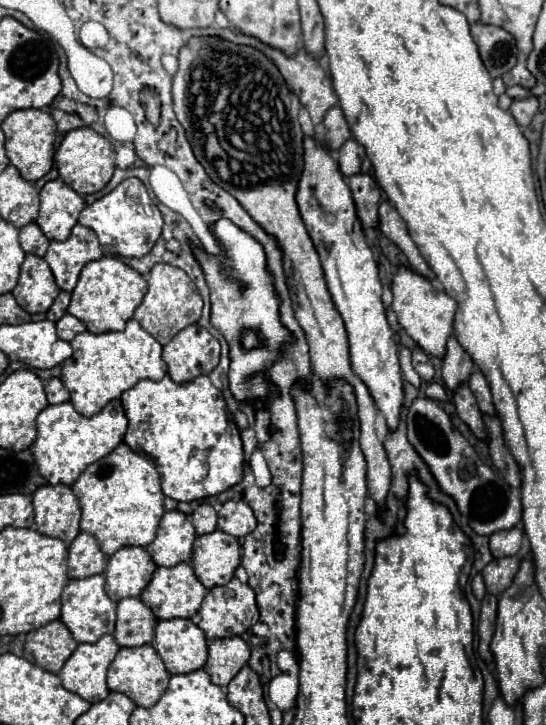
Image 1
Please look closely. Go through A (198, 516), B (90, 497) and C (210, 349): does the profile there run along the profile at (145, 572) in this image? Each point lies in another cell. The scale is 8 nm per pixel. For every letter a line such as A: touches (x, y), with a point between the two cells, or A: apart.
A: apart
B: touches (125, 546)
C: apart

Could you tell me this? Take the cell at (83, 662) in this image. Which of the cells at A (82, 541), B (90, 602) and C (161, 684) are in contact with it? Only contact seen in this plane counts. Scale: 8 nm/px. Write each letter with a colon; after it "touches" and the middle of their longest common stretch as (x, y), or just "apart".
A: apart
B: touches (97, 640)
C: touches (107, 670)

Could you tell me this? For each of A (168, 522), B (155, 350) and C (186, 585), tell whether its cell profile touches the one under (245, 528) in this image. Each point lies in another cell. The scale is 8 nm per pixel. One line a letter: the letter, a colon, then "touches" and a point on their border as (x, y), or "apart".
A: apart
B: apart
C: apart

